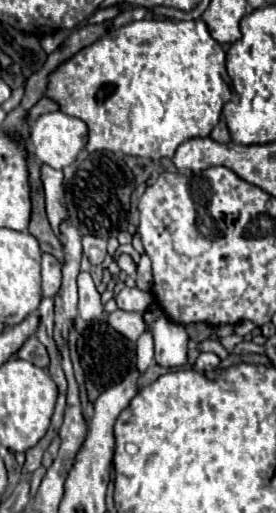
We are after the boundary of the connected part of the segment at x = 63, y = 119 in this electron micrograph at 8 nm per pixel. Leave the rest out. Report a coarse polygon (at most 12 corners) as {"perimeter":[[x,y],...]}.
{"perimeter":[[64,112],[30,126],[36,158],[56,170],[76,162],[88,126]]}

